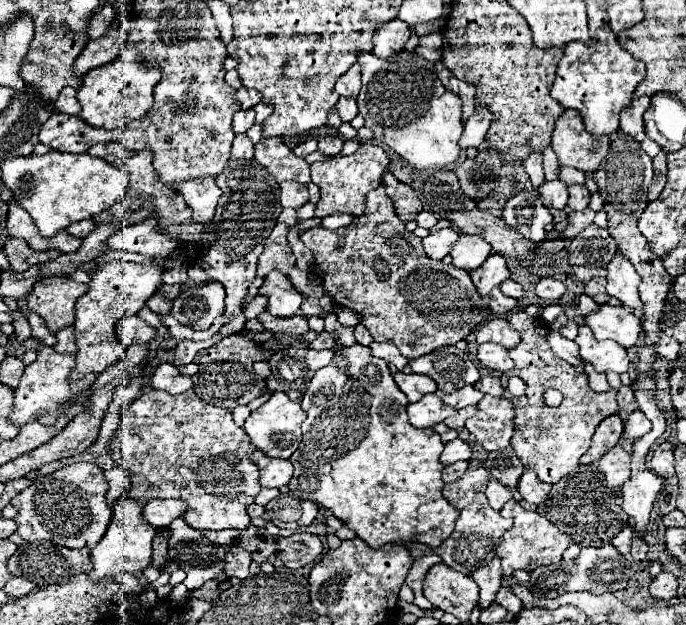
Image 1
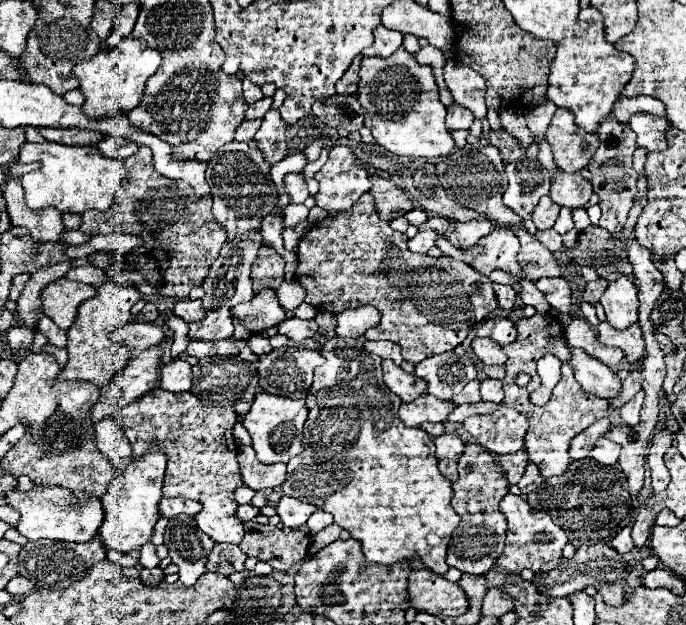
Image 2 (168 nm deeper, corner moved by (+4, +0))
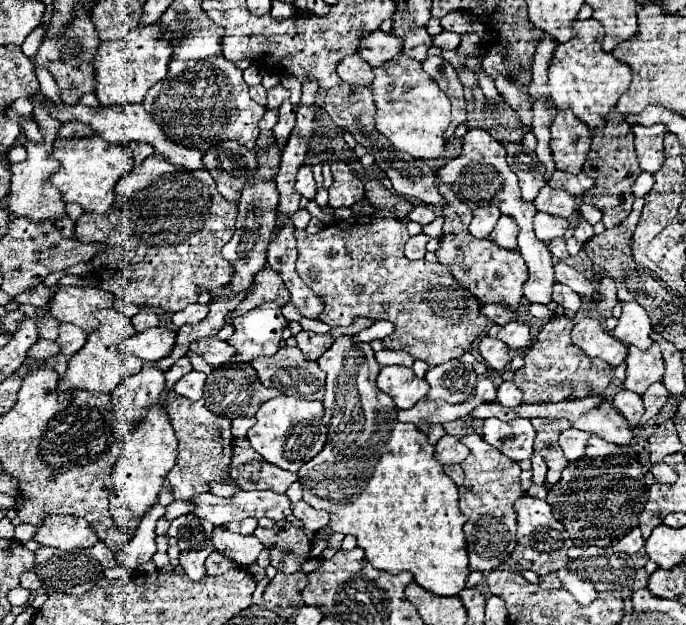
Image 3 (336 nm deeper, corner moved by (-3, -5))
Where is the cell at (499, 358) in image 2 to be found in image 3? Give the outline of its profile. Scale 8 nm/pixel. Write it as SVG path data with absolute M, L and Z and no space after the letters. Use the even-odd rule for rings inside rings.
M484 337L478 345L478 351L482 359L488 363L488 367L494 371L504 371L510 363L510 349L500 339Z

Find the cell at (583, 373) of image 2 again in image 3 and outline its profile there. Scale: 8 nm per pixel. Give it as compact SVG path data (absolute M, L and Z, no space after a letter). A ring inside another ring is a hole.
M620 389L620 391L616 393L616 405L614 405L614 409L620 411L620 413L628 419L630 427L638 427L640 417L642 417L642 413L644 413L642 397L636 395L636 393L630 393L630 391L626 391L626 389Z

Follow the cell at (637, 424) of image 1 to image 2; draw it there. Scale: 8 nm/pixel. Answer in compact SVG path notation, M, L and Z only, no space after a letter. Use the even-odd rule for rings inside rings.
M637 392L623 408L621 408L621 422L627 426L637 426L641 420L641 404L643 404L643 392Z

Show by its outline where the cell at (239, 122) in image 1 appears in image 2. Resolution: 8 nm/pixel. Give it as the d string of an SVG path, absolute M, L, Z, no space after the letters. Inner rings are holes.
M261 98L253 104L249 104L247 112L245 112L245 120L255 120L255 118L263 118L263 114L271 108L271 100L273 98Z

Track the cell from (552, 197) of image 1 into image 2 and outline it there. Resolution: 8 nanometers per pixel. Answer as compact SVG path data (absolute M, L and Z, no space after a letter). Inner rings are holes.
M543 196L537 204L537 208L533 210L533 222L537 226L537 230L547 230L547 228L553 228L557 216L561 212L561 206L551 202L549 196Z

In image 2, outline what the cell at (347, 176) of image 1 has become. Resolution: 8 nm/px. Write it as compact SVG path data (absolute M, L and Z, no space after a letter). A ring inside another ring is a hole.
M333 146L325 166L313 176L319 182L317 206L327 212L351 210L351 206L371 188L363 162L349 146Z

